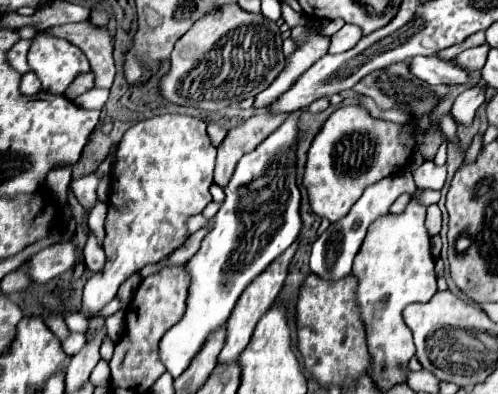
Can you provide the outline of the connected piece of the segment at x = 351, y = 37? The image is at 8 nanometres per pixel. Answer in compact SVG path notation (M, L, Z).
M344 24L342 30L338 30L334 36L332 36L332 42L330 42L330 54L338 54L338 52L346 52L350 48L356 46L356 42L362 38L362 32L360 28L356 28L354 24Z

